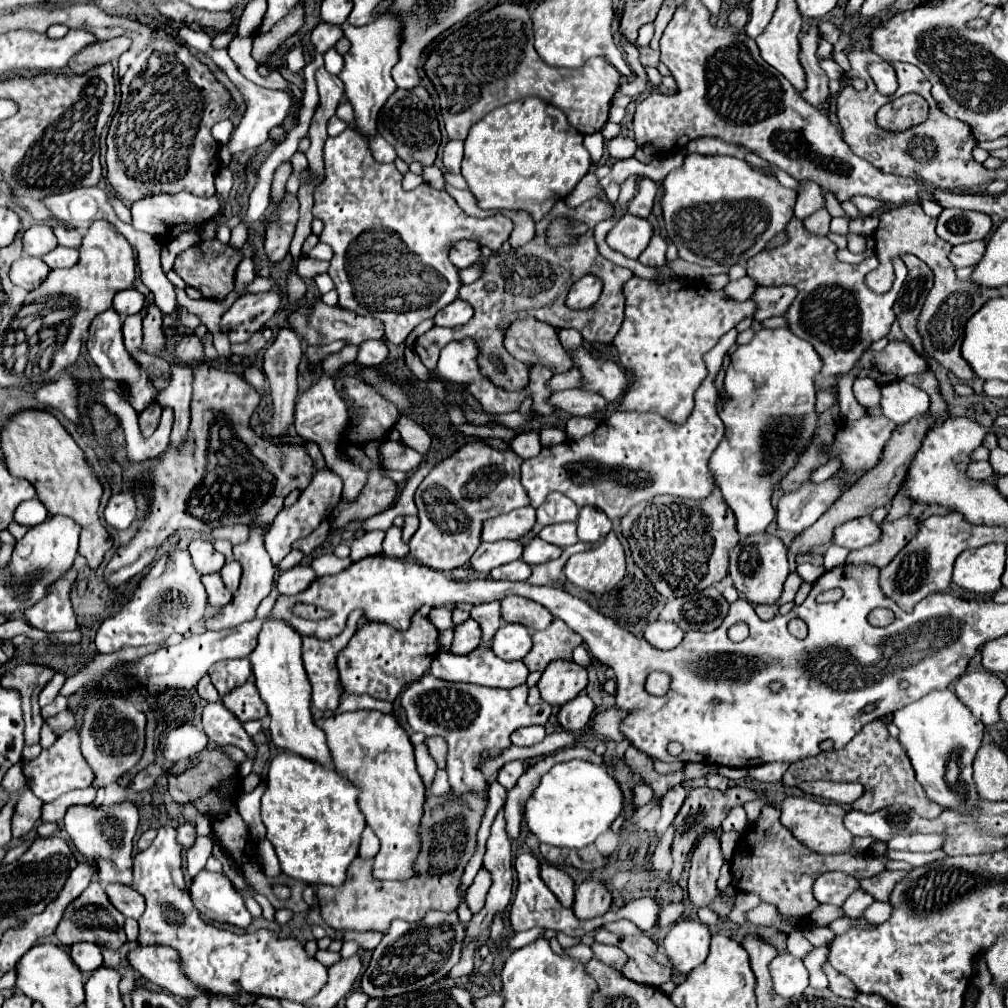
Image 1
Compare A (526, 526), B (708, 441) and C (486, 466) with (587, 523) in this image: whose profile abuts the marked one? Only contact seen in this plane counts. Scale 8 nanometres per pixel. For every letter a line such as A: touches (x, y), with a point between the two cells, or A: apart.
A: apart
B: touches (598, 509)
C: apart

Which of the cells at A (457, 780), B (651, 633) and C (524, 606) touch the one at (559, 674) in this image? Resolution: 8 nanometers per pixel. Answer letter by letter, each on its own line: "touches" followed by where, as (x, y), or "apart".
A: touches (547, 702)
B: apart
C: apart

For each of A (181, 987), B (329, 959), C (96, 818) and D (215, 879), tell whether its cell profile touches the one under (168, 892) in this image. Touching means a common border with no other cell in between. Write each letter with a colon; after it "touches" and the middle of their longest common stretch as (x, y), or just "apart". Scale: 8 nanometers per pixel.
A: touches (178, 963)
B: touches (320, 962)
C: touches (133, 871)
D: touches (198, 910)

